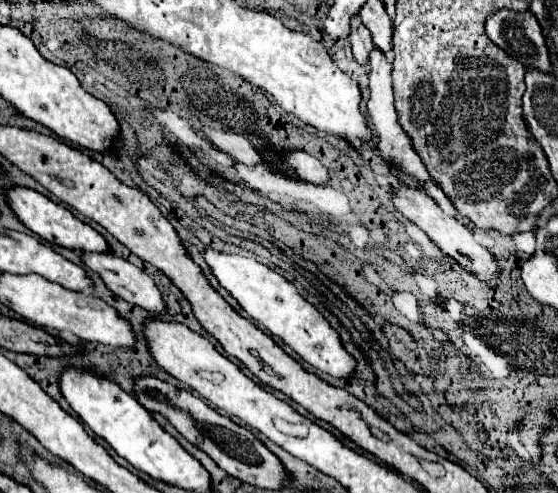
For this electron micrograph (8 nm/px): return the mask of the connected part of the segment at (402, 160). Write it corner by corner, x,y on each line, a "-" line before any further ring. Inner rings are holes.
373,49
369,55
369,63
371,63
371,73
369,73
369,87
371,87
371,99
367,103
367,117
375,129
375,135
379,137
379,151
385,157
385,161
397,163
399,165
399,181
419,187
417,181
433,181
427,173
427,169
423,167
419,155
415,153
415,149
411,147
411,141
407,137
407,133
401,129
401,125
397,123
397,111
395,111
395,103
393,103
393,87
391,87
391,59
381,51
381,49

